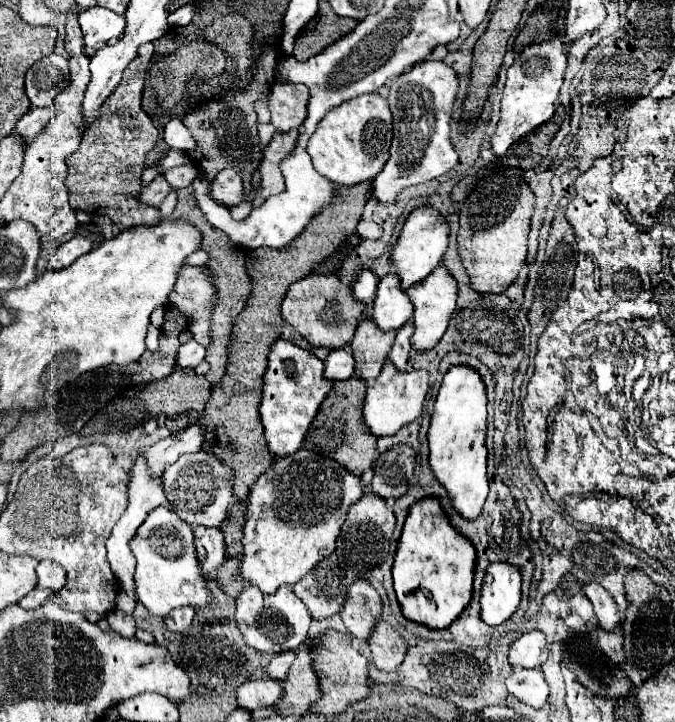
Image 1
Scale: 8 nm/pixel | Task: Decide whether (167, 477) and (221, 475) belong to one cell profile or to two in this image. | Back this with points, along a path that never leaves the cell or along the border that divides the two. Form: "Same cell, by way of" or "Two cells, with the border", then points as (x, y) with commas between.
Same cell, by way of (189, 459), (207, 459)

